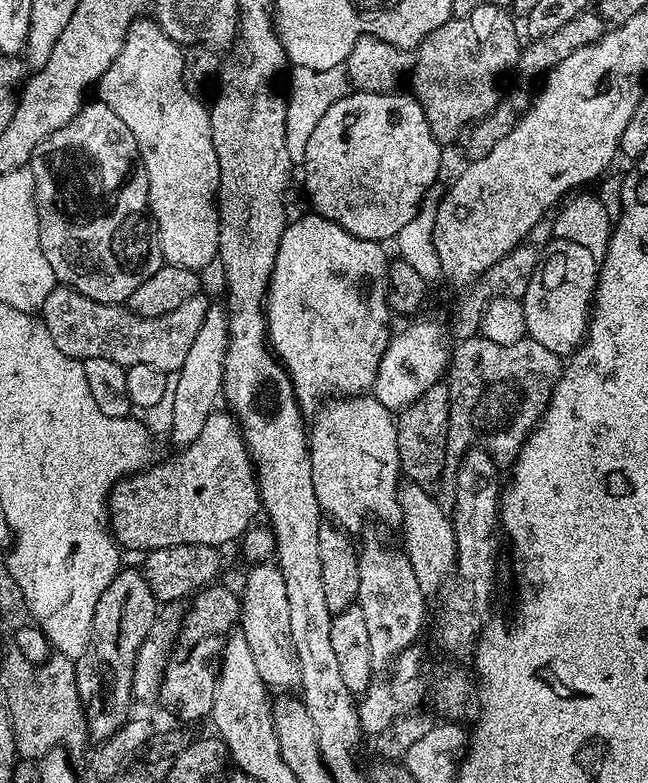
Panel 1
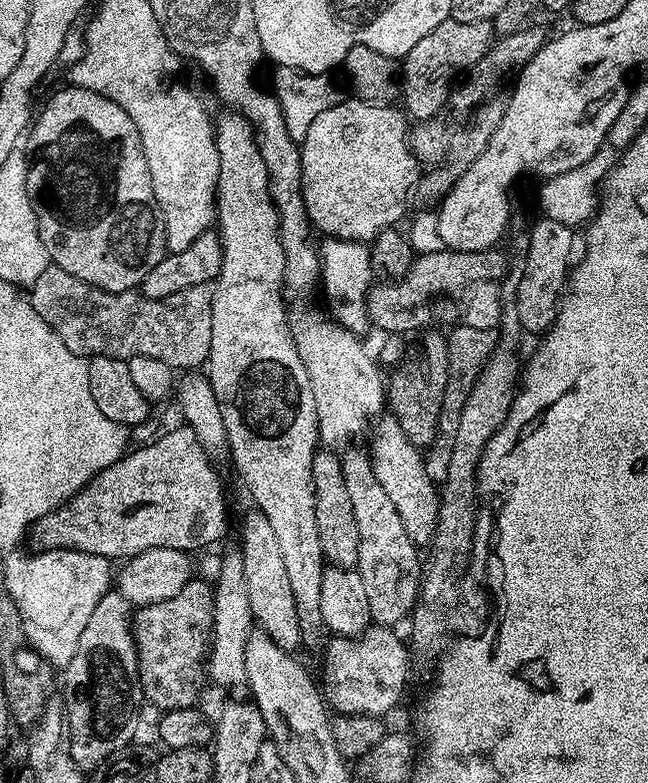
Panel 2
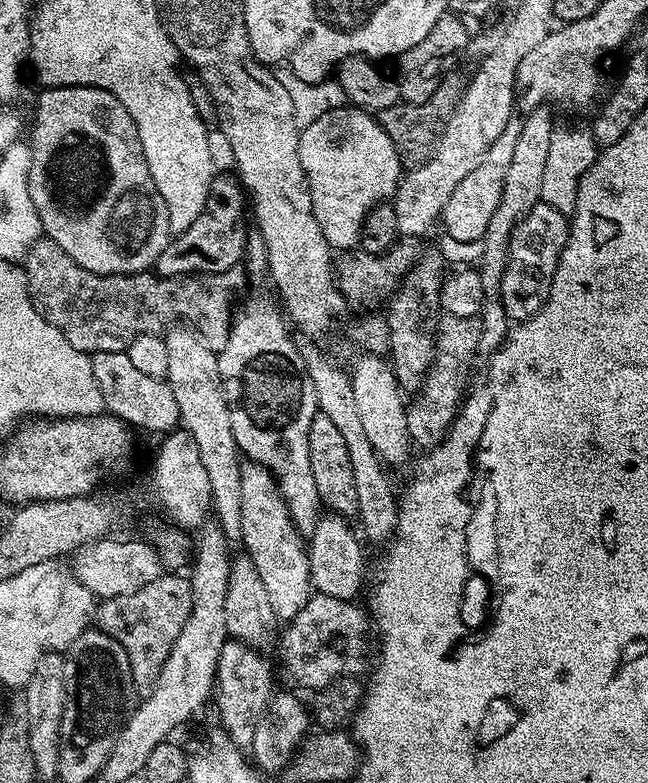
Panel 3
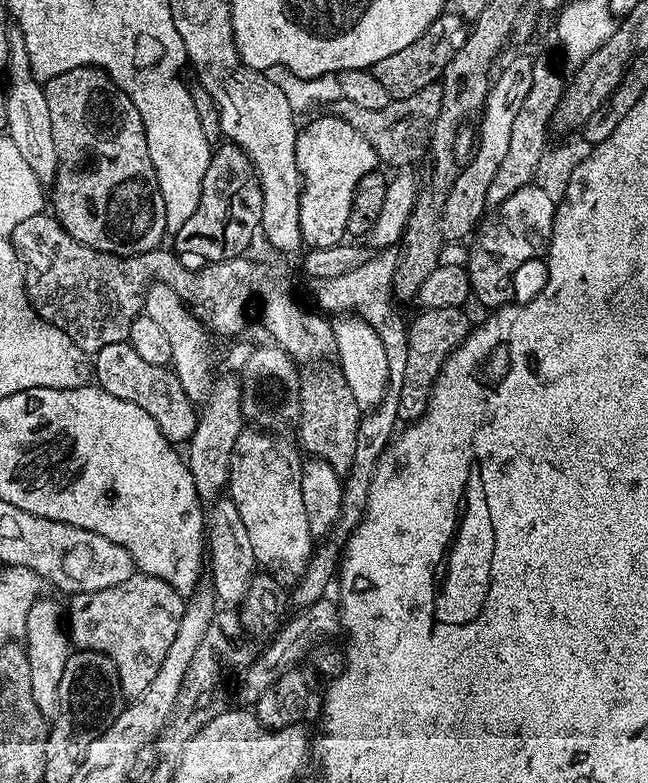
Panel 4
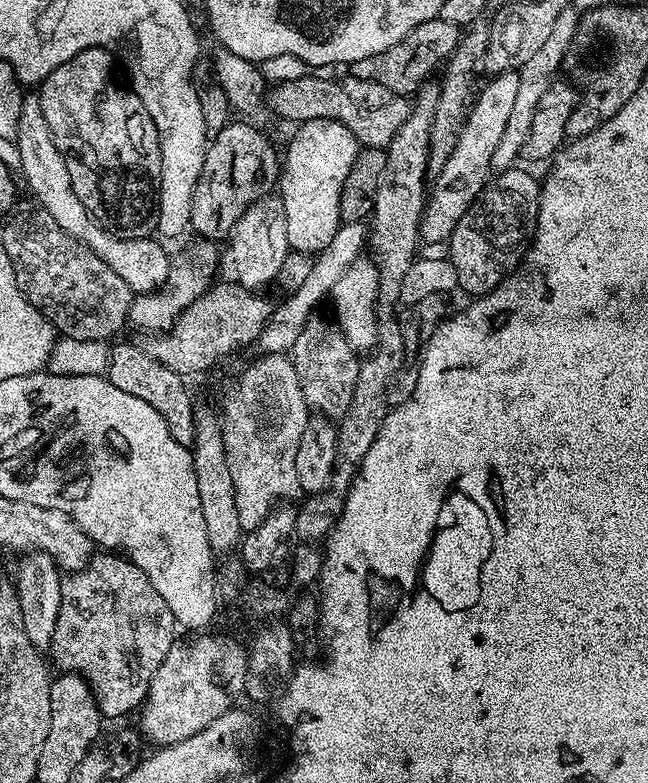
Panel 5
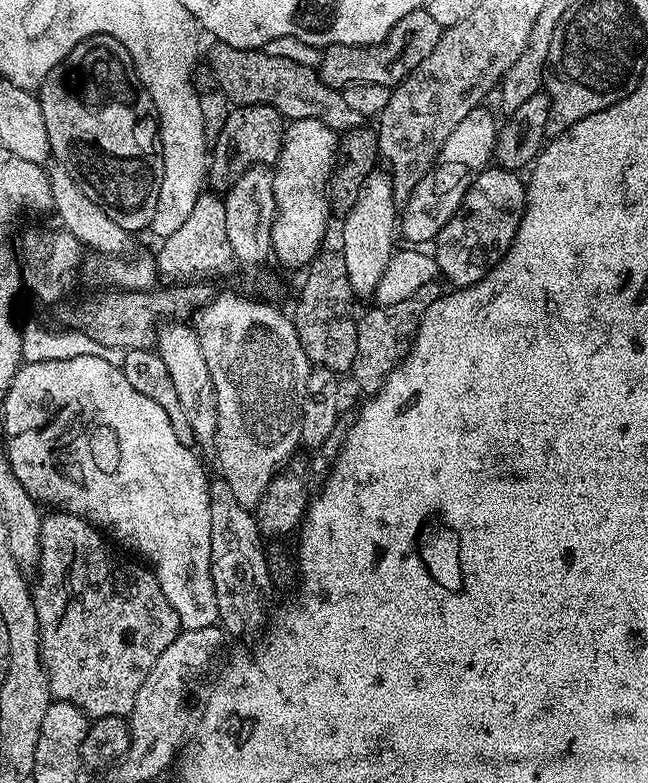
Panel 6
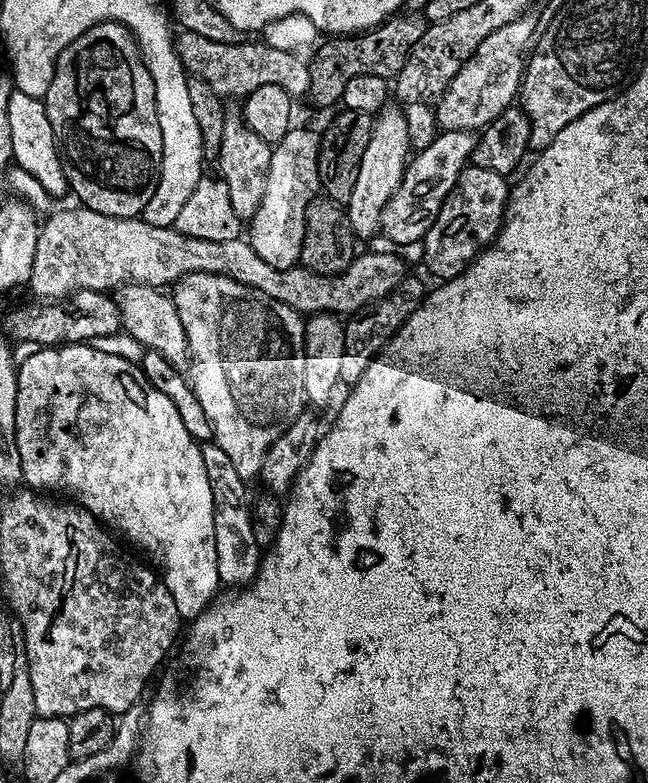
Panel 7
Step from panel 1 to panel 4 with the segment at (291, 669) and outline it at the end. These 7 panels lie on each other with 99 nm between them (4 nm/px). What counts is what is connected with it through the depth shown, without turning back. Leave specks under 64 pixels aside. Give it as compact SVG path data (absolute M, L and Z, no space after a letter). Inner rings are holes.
M240 432L238 442L234 442L232 469L228 472L226 485L227 495L232 497L234 506L238 506L238 514L246 525L246 534L250 538L250 547L256 555L257 565L263 566L285 586L295 585L300 579L314 551L314 537L310 522L306 522L306 505L302 503L302 456L297 445L293 441L292 444L280 436L271 436L268 432Z

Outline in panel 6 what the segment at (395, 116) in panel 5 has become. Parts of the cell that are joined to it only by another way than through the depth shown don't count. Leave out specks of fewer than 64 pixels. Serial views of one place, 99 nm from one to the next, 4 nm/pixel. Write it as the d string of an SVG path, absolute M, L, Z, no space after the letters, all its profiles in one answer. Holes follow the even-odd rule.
M219 42L211 46L212 53L207 63L218 86L228 95L233 105L269 104L289 121L318 118L318 122L326 122L326 126L333 128L337 134L346 133L365 123L365 116L350 110L341 89L331 88L322 82L317 69L302 66L299 62L290 62L290 58L271 56L255 48L235 48Z

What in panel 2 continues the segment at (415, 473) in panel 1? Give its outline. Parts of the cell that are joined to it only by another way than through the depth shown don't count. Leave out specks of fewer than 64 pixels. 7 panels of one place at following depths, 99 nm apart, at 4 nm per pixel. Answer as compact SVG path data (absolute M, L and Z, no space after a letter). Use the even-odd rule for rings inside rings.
M428 336L420 344L420 349L412 357L405 359L395 369L396 372L386 384L386 404L391 415L402 426L406 438L414 447L424 450L431 444L438 432L438 418L442 414L444 395L446 394L446 378L450 370L450 354L448 353L448 337Z

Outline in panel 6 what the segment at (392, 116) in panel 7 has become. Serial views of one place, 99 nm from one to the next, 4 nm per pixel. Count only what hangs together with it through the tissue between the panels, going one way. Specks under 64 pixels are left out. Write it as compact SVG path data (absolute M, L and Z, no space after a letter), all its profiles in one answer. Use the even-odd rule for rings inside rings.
M377 170L368 175L358 202L354 202L348 215L343 217L342 224L344 229L340 232L338 248L344 254L350 286L357 297L364 296L367 292L369 295L375 289L378 278L382 278L382 270L386 270L397 247L398 202L392 196L392 178L387 171Z

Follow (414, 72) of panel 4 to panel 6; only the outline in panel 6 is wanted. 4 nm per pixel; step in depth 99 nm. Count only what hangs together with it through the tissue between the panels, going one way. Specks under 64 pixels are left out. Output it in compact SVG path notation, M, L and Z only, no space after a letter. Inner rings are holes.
M419 8L406 18L402 18L377 44L355 44L354 46L342 46L335 44L323 49L318 69L322 82L326 86L343 90L348 84L373 84L374 86L386 86L395 88L403 82L409 74L418 66L418 62L434 50L440 41L442 29L434 18L430 18L427 8Z

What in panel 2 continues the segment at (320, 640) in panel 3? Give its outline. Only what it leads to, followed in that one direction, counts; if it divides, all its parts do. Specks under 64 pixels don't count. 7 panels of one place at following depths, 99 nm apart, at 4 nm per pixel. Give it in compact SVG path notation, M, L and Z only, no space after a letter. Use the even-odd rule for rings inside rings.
M370 626L360 636L332 636L329 639L324 652L322 692L337 713L384 718L399 702L408 680L410 648L392 632L395 631L388 626Z

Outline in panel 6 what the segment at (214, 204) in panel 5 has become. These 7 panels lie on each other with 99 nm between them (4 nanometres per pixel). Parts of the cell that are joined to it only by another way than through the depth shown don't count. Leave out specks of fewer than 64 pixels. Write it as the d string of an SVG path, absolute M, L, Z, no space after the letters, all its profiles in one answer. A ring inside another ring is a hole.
M242 104L233 107L226 118L226 126L222 126L219 141L210 148L207 187L213 193L224 194L236 183L245 168L254 164L275 165L284 145L285 127L285 117L269 104Z

